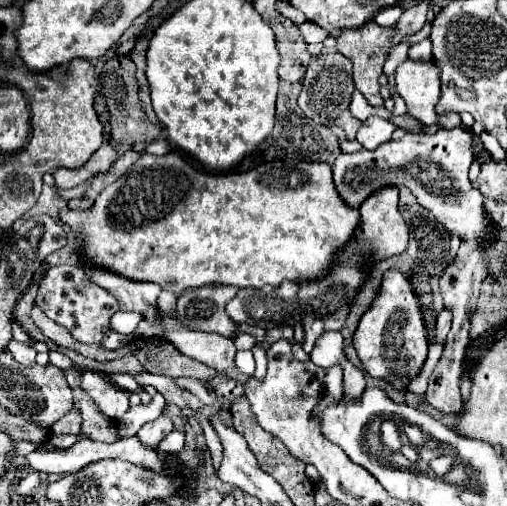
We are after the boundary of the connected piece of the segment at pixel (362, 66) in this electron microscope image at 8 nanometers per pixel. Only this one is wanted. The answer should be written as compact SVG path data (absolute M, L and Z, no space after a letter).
M370 21L370 25L362 25L362 29L344 29L340 35L338 35L338 45L336 49L346 55L352 65L354 65L354 85L356 89L368 99L370 105L376 105L380 107L382 105L382 97L380 97L380 75L382 75L382 65L386 61L386 55L390 53L390 49L394 45L390 45L390 39L394 35L394 29L392 27L380 27L376 25L374 21Z

